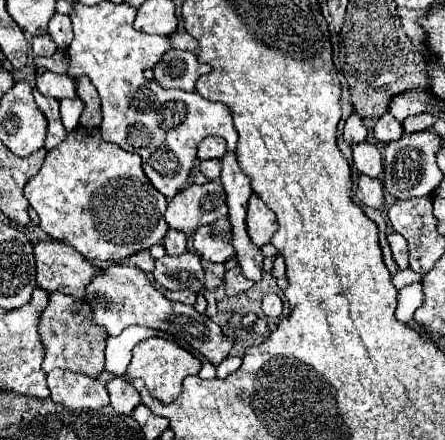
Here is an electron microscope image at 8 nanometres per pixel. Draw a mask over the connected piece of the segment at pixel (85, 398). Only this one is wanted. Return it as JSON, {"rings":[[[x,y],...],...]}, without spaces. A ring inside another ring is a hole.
{"rings":[[[68,370],[48,374],[50,398],[68,410],[98,410],[108,406],[108,390],[94,378]]]}

